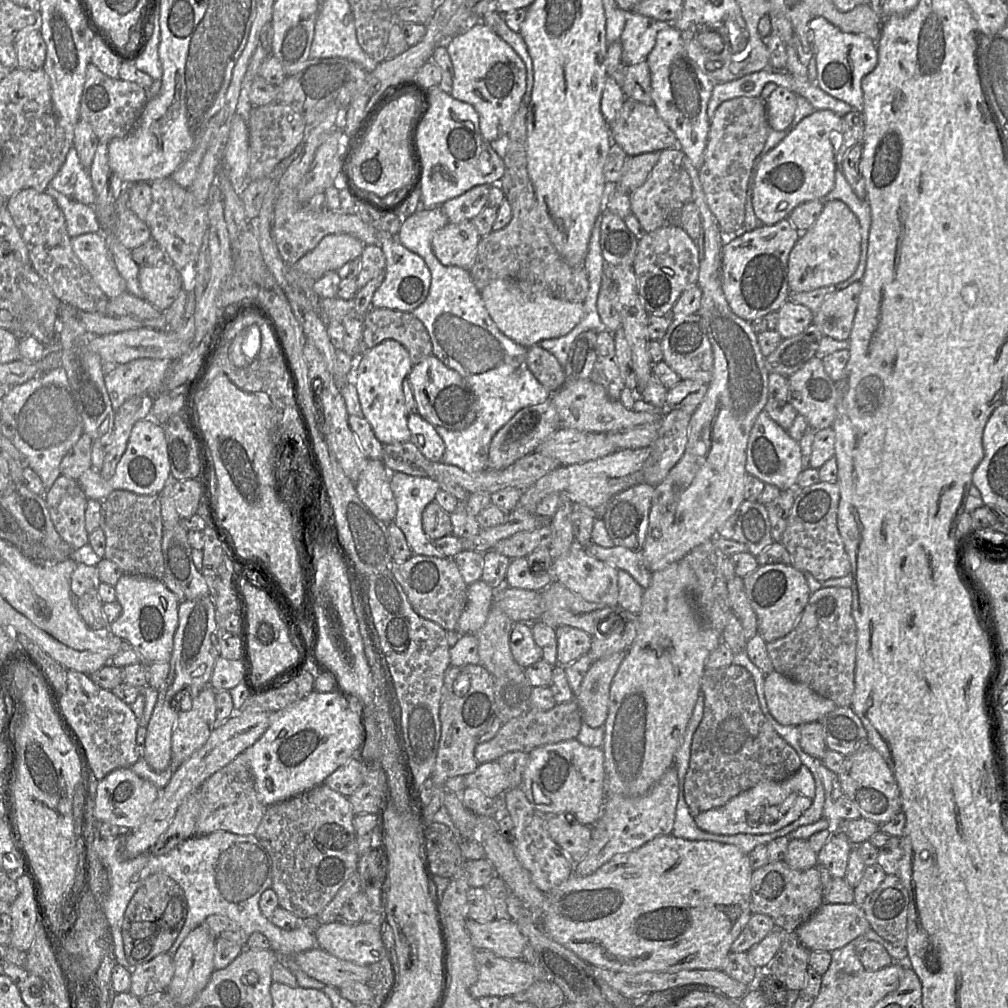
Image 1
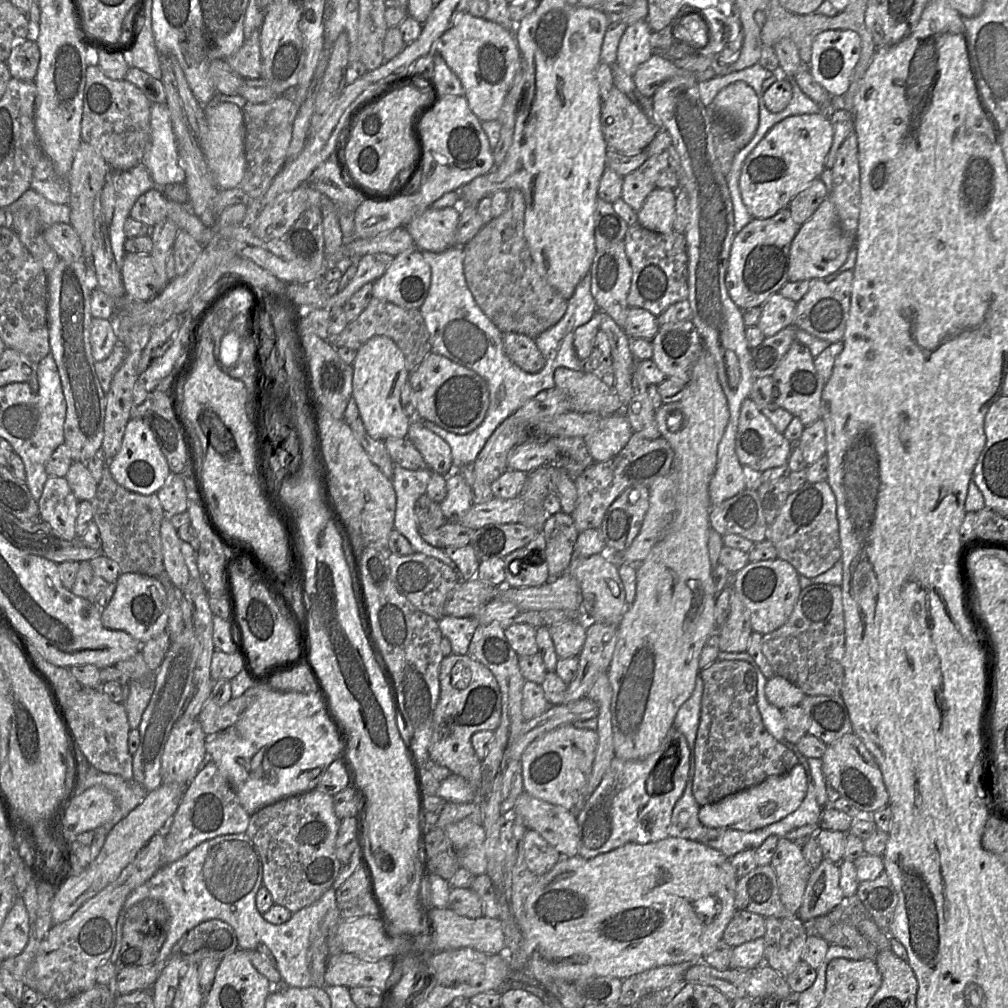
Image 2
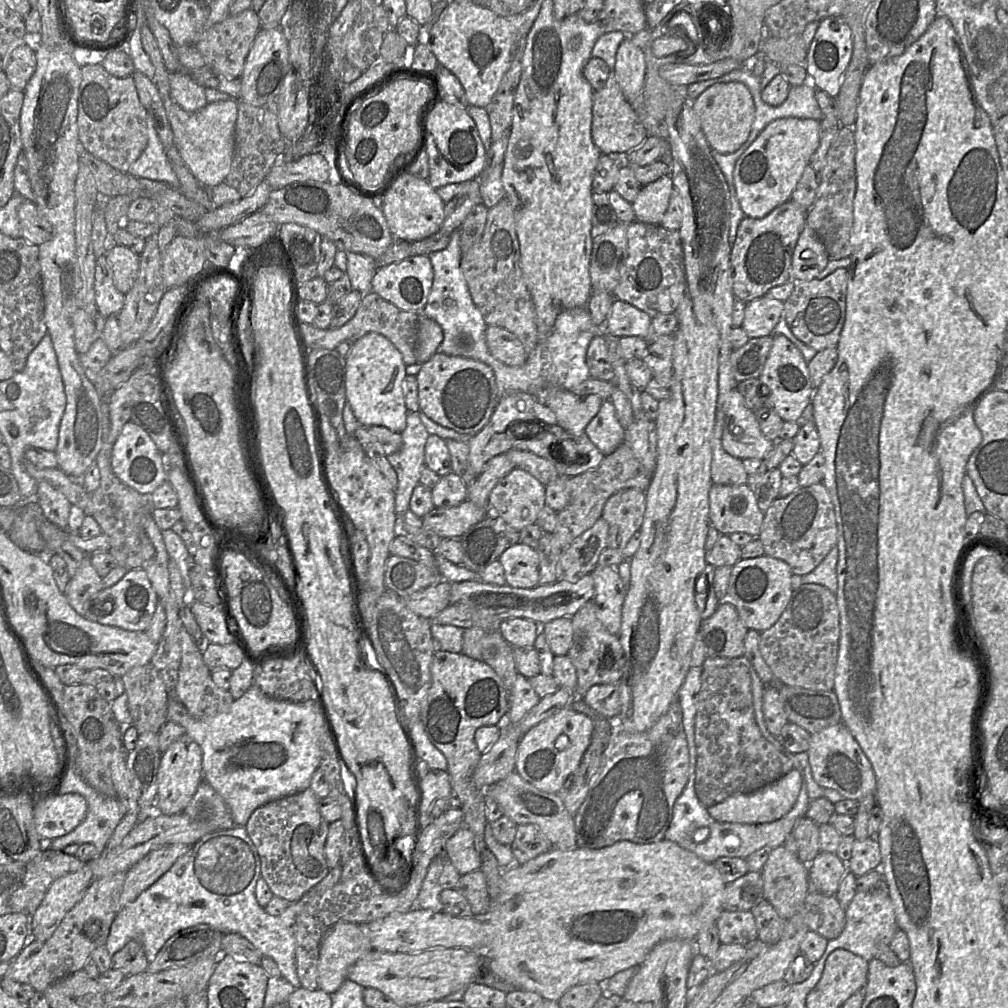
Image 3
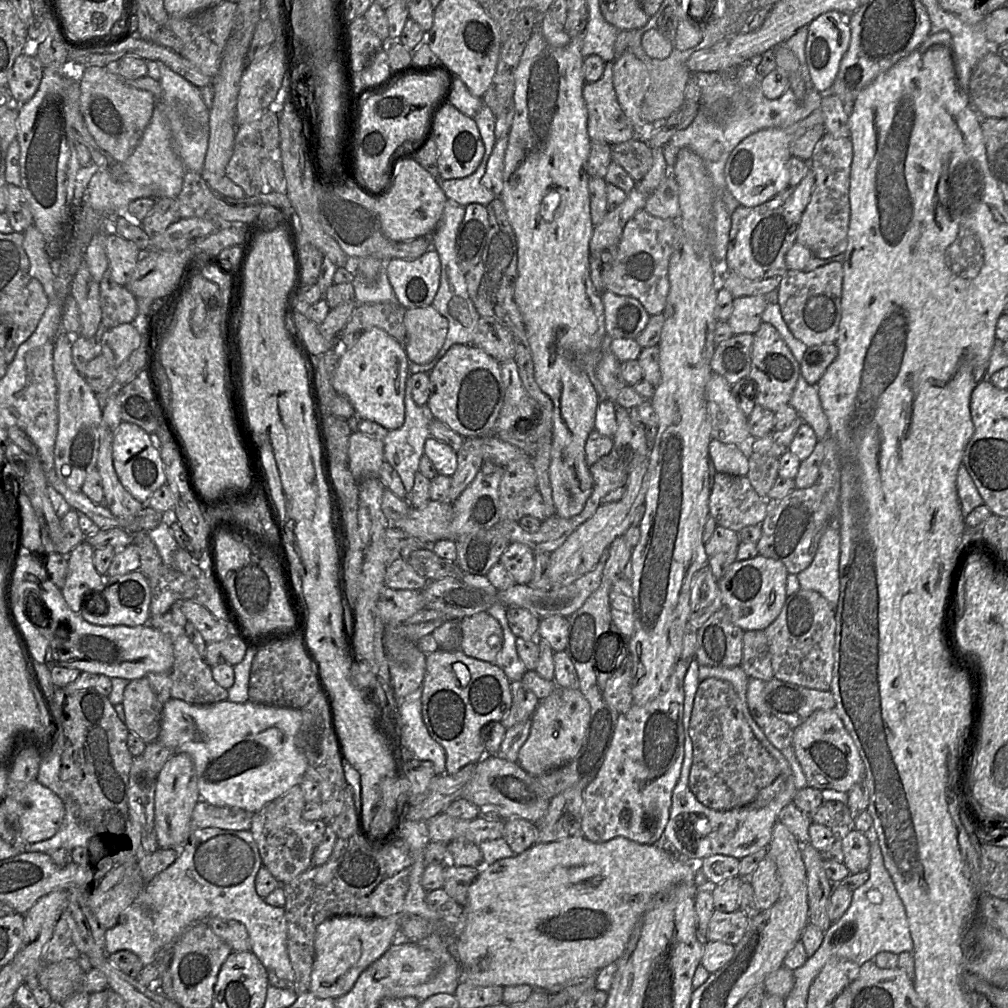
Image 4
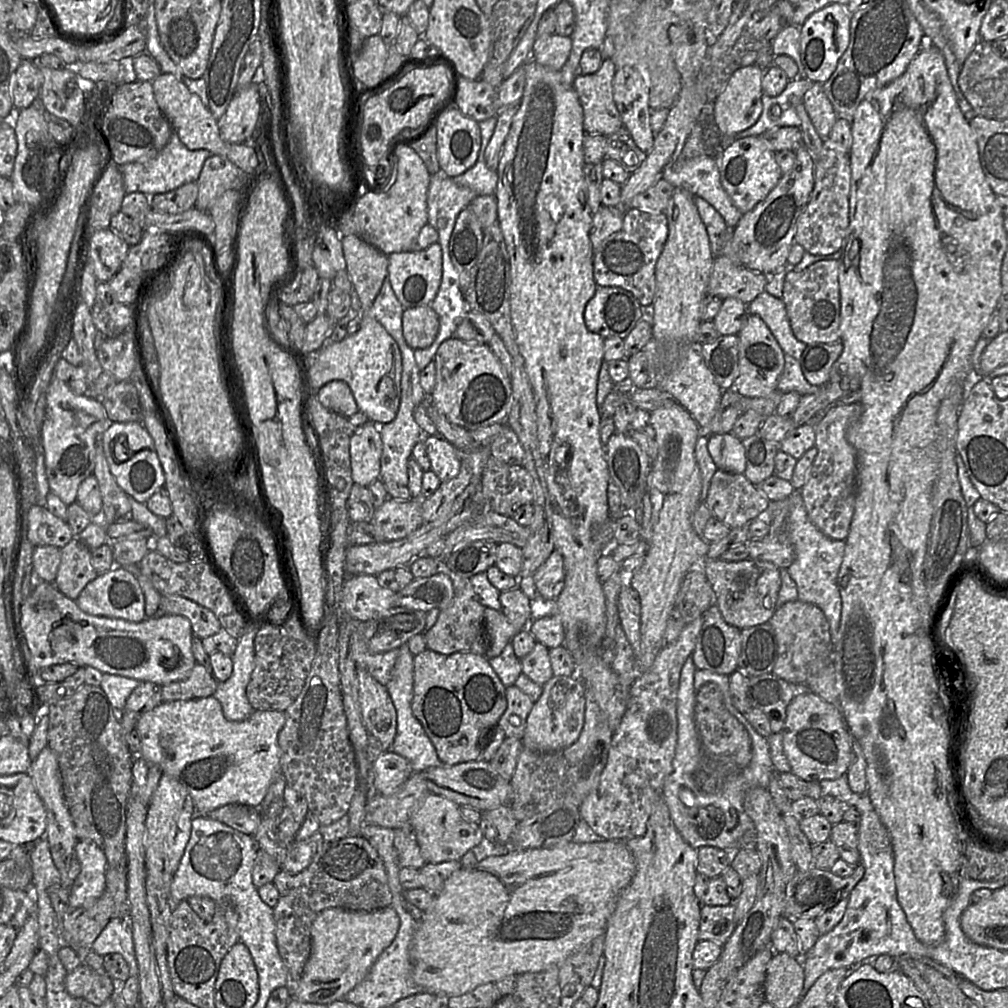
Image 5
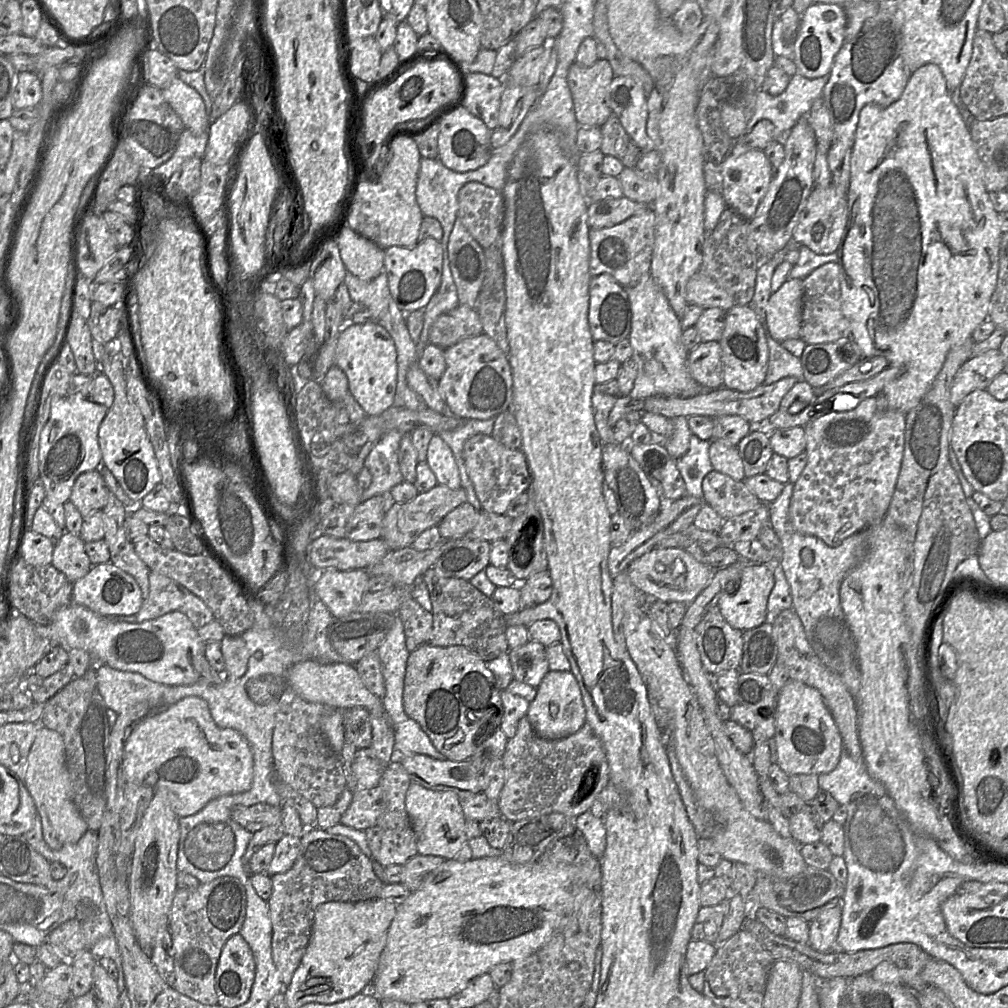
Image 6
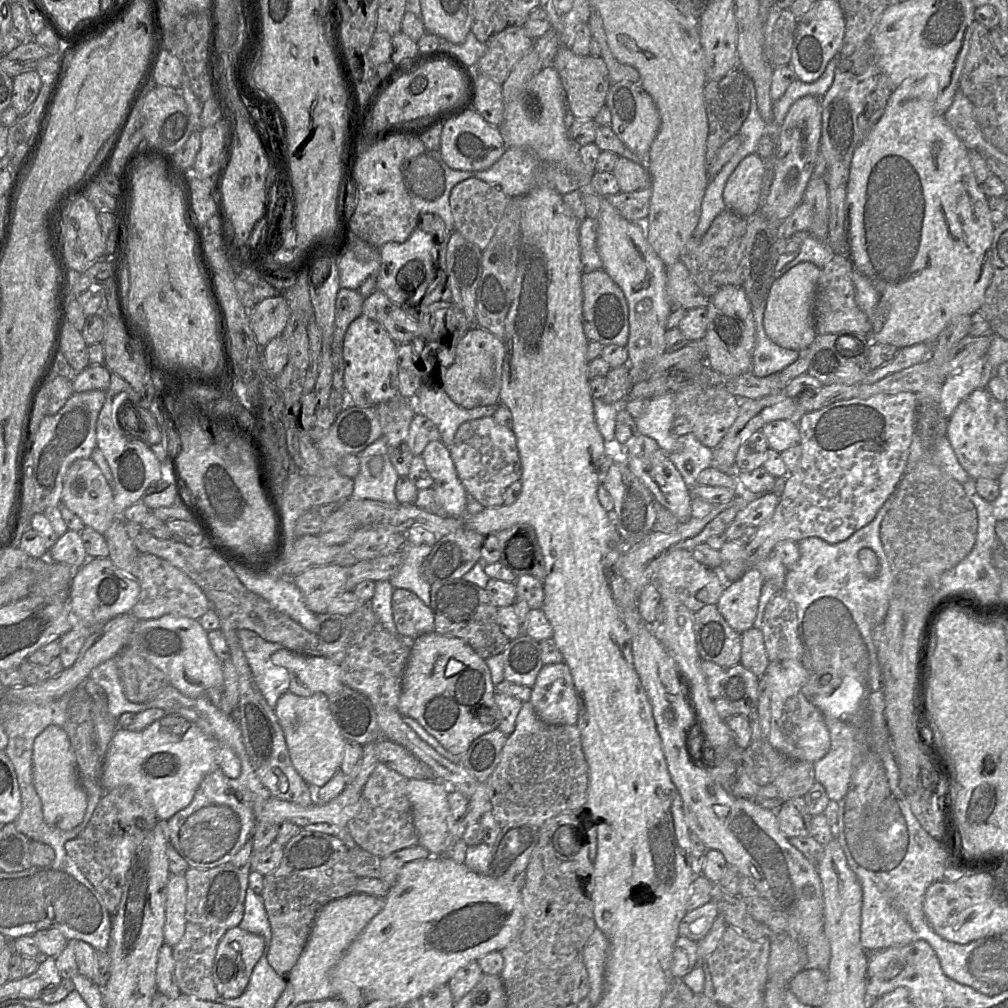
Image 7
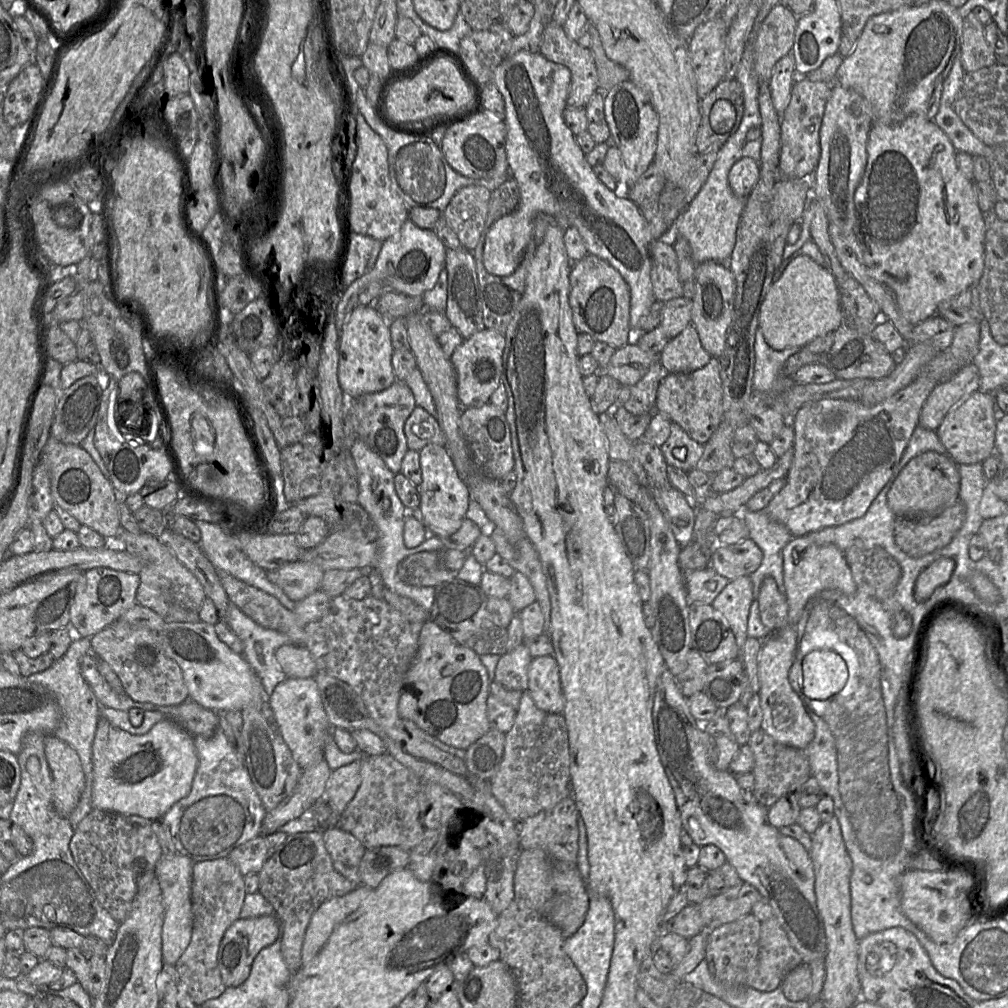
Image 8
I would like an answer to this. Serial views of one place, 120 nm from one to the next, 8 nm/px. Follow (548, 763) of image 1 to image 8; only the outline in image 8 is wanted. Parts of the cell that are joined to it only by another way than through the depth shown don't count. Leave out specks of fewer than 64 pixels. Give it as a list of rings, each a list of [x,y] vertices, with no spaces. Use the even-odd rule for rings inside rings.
[[[553,656],[532,659],[528,667],[528,692],[539,709],[563,713],[565,699],[561,689],[559,666]]]

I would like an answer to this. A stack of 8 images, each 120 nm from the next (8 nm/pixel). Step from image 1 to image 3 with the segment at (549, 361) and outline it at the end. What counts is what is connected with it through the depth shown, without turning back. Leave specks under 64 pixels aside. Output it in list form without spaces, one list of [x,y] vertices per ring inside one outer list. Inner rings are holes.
[[[488,325],[485,338],[490,354],[508,366],[522,366],[528,359],[520,340],[508,330]]]

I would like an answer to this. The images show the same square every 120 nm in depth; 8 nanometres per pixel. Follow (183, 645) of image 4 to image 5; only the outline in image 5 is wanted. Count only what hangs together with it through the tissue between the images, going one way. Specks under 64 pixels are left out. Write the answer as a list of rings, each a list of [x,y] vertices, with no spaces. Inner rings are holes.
[[[196,663],[189,676],[162,686],[162,701],[187,700],[213,696],[218,681],[202,665]]]

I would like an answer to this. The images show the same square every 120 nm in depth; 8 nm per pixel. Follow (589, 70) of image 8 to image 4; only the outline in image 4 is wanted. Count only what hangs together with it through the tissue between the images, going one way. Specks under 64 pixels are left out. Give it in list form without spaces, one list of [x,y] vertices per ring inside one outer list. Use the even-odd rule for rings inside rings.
[[[606,62],[602,77],[592,83],[585,83],[583,98],[588,111],[587,133],[592,142],[614,145],[629,141],[636,137],[633,124],[621,109],[613,87],[614,62]]]

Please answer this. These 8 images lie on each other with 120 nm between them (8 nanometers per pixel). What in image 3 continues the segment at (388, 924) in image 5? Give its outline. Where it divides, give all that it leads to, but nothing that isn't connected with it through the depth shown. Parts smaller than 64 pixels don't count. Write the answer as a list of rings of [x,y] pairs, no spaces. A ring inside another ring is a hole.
[[[338,922],[328,929],[320,943],[317,987],[331,994],[346,980],[349,968],[372,951],[360,924]]]

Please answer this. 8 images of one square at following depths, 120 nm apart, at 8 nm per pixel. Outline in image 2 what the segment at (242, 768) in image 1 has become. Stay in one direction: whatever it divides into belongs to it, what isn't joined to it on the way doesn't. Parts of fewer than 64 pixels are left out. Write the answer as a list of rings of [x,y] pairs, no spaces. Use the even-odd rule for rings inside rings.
[[[207,759],[185,787],[179,806],[166,827],[162,866],[180,859],[205,840],[225,834],[245,833],[249,821],[250,815],[241,806],[228,780],[217,765]]]

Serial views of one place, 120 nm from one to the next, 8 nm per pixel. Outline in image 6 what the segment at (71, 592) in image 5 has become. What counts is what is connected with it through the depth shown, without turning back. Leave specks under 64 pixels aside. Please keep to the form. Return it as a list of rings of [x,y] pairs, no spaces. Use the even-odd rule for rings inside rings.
[[[65,531],[53,550],[51,564],[72,583],[84,577],[92,567],[84,545],[79,535]]]

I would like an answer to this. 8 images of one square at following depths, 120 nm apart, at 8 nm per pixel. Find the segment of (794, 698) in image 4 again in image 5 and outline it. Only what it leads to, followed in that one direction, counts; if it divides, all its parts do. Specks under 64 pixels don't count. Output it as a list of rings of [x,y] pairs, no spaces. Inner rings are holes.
[[[773,673],[748,678],[746,696],[750,706],[764,713],[772,733],[780,733],[786,709],[800,693],[810,691],[805,684],[789,683]]]

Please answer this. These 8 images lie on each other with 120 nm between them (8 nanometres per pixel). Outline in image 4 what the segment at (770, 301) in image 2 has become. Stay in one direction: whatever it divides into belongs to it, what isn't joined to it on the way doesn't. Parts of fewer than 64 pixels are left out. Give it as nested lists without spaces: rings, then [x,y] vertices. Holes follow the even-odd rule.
[[[742,296],[734,298],[732,314],[726,321],[733,335],[754,335],[763,322],[762,314],[768,303],[765,296]]]

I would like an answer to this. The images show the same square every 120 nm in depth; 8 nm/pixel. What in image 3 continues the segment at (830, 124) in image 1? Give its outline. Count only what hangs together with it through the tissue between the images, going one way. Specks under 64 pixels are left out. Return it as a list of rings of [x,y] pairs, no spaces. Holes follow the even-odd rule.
[[[781,118],[769,123],[736,161],[733,180],[746,216],[763,218],[791,199],[798,181],[820,142],[820,121]]]

